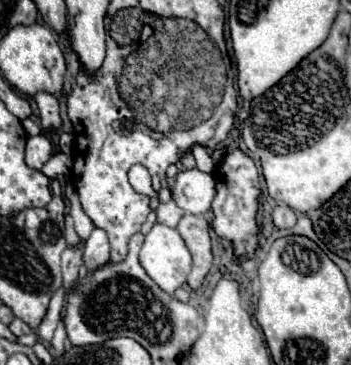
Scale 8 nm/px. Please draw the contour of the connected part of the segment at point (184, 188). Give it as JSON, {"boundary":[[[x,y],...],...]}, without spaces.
{"boundary":[[[197,168],[181,170],[173,182],[173,200],[189,214],[205,214],[215,198],[215,178]]]}

